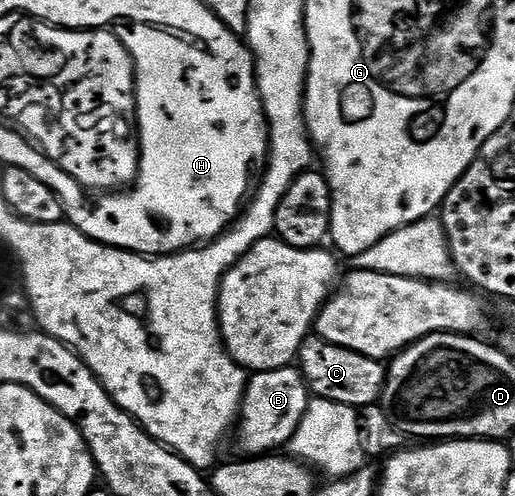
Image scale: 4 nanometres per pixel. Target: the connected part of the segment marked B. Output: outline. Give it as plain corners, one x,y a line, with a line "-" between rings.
294,365
252,373
247,379
247,391
243,393
243,406
237,419
237,434
239,430
239,446
243,449
242,453
247,456
267,456
278,451
275,450
278,446
286,447
291,441
293,432
297,432
308,405
307,381
303,378
303,371

